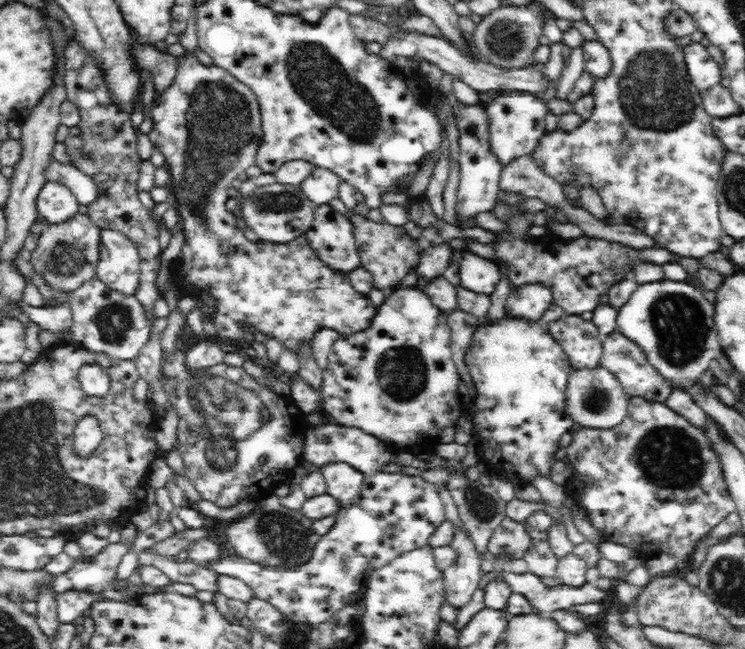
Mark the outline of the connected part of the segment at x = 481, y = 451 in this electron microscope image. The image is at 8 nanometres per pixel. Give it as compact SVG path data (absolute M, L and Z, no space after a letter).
M505 313L500 318L486 318L471 330L469 345L463 352L463 366L474 386L471 398L472 432L478 462L492 478L511 483L532 484L538 478L550 478L558 462L562 434L571 430L573 418L566 412L565 392L567 376L572 369L562 345L550 334L541 319Z

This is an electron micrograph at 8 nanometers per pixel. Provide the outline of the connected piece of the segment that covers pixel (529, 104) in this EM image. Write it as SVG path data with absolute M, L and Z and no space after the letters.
M478 91L477 94L479 100L483 100L484 108L490 117L492 145L503 164L514 156L533 152L540 139L548 133L546 116L548 116L549 110L544 99L526 92Z

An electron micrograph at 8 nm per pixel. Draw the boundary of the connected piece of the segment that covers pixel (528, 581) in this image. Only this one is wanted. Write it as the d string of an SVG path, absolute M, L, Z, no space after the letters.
M506 569L500 570L500 576L508 581L511 590L524 595L532 612L551 616L554 612L568 612L570 606L596 602L604 599L605 592L596 588L593 583L581 587L556 585L550 587L544 584L538 576L526 571L514 574Z

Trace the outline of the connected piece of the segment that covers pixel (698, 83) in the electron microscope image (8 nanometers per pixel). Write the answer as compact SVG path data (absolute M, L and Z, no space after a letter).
M693 42L686 45L684 58L694 86L701 90L710 90L720 83L723 67L716 62L716 58L704 44Z

